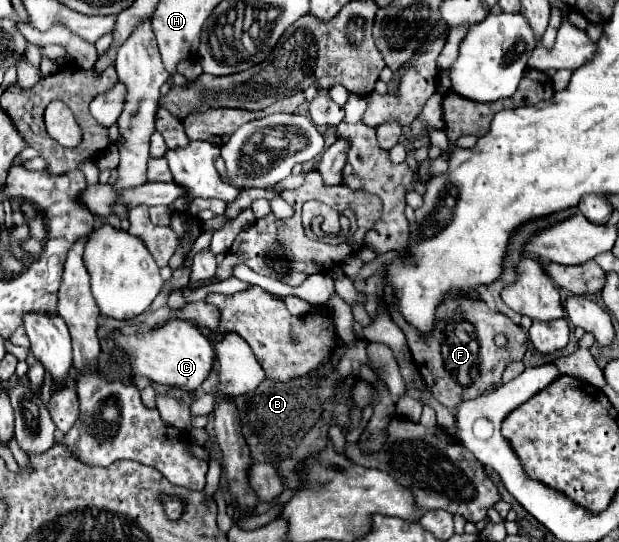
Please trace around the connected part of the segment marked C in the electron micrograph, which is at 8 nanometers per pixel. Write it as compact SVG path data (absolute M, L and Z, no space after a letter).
M173 320L133 336L121 336L119 332L115 332L113 338L115 344L129 354L133 370L137 370L137 376L149 378L155 386L179 388L191 396L195 396L197 388L207 380L217 360L213 342L191 322Z

